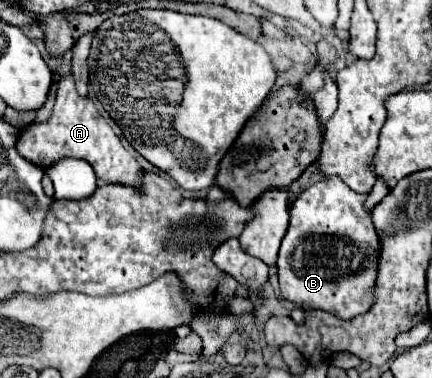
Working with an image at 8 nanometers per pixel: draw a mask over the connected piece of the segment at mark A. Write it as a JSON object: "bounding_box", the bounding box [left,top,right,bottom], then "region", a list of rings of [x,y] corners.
{"bounding_box":[19,76,141,186],"region":[[[63,76],[59,80],[59,92],[55,110],[49,122],[43,124],[31,124],[27,126],[19,136],[19,154],[25,156],[33,164],[51,166],[51,162],[57,162],[61,158],[83,158],[87,160],[97,178],[111,182],[111,184],[129,184],[139,186],[141,184],[141,166],[137,160],[123,148],[117,134],[111,130],[111,126],[99,116],[95,104],[89,98],[81,98],[75,90],[73,76]]]}

